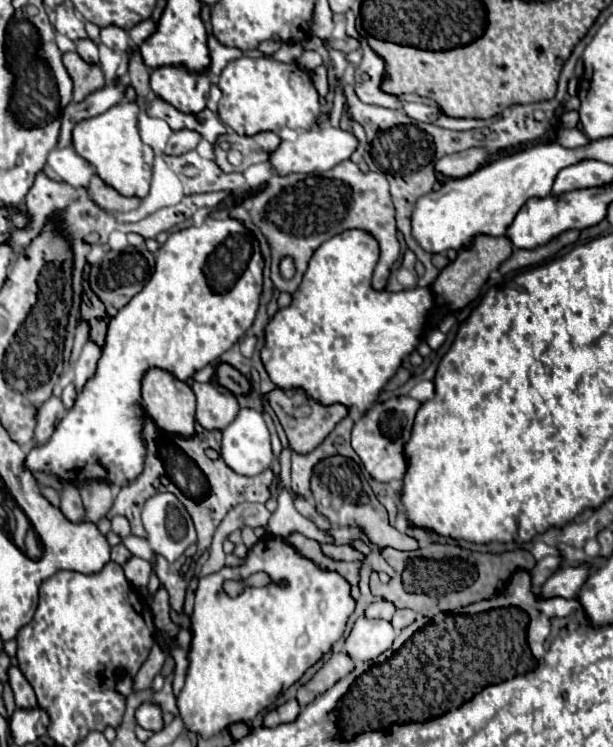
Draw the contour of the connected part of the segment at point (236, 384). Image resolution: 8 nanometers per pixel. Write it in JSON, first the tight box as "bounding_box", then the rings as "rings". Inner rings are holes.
{"bounding_box":[217,363,251,395],"rings":[[[223,363],[223,365],[217,367],[217,377],[219,377],[221,385],[227,387],[229,391],[233,391],[235,395],[243,395],[243,393],[247,393],[251,389],[249,381],[237,369],[233,369],[227,363]]]}

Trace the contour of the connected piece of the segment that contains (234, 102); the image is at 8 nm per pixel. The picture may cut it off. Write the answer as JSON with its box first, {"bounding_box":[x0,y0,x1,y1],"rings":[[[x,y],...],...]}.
{"bounding_box":[217,59,321,135],"rings":[[[237,59],[237,61],[231,61],[219,75],[219,89],[221,89],[221,101],[219,101],[219,109],[217,109],[217,115],[219,119],[229,125],[235,133],[239,135],[257,135],[257,133],[265,133],[265,131],[281,131],[283,127],[287,129],[311,129],[317,121],[317,117],[321,115],[321,105],[319,105],[319,93],[311,81],[311,73],[299,73],[301,67],[297,63],[281,63],[281,61],[271,61],[271,59]]]}

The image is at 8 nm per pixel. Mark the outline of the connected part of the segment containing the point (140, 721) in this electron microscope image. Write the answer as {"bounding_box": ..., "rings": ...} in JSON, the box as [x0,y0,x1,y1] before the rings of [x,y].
{"bounding_box":[135,701,163,731],"rings":[[[145,701],[137,707],[135,711],[135,721],[141,729],[147,729],[147,731],[161,731],[163,729],[163,713],[161,713],[161,707],[153,701]]]}

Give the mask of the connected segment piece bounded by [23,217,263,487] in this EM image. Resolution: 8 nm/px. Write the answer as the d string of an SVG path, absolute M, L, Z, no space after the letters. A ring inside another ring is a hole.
M207 219L201 227L187 227L171 233L163 247L157 251L155 273L149 283L139 291L119 313L109 321L107 337L101 359L93 377L87 379L77 393L75 403L67 409L67 415L57 423L55 433L45 445L33 445L25 457L25 467L31 473L47 473L73 485L85 485L89 481L107 481L117 487L125 487L143 473L145 465L145 441L143 425L145 411L141 403L141 381L153 367L169 371L175 379L187 381L199 369L233 347L251 327L263 285L263 257L259 245L249 231L235 219Z

